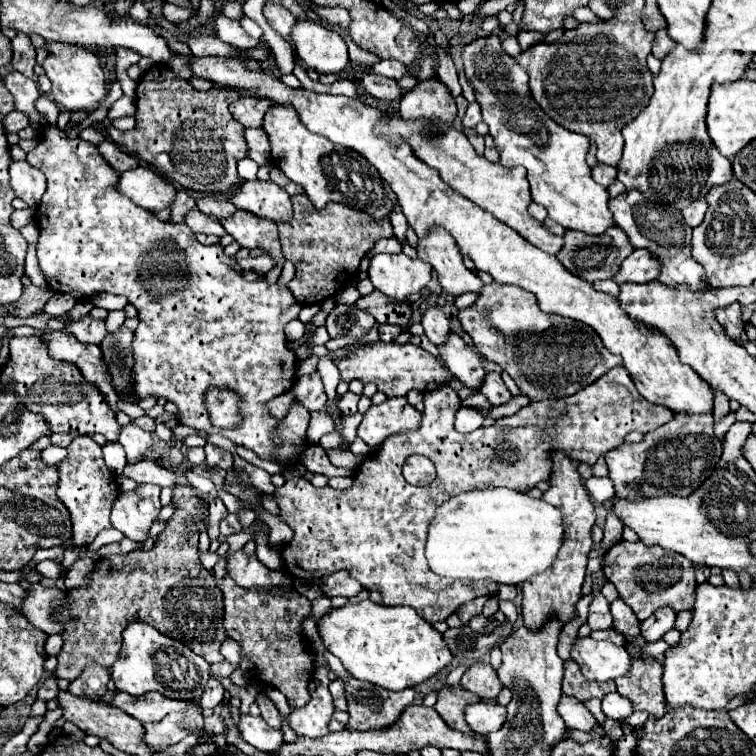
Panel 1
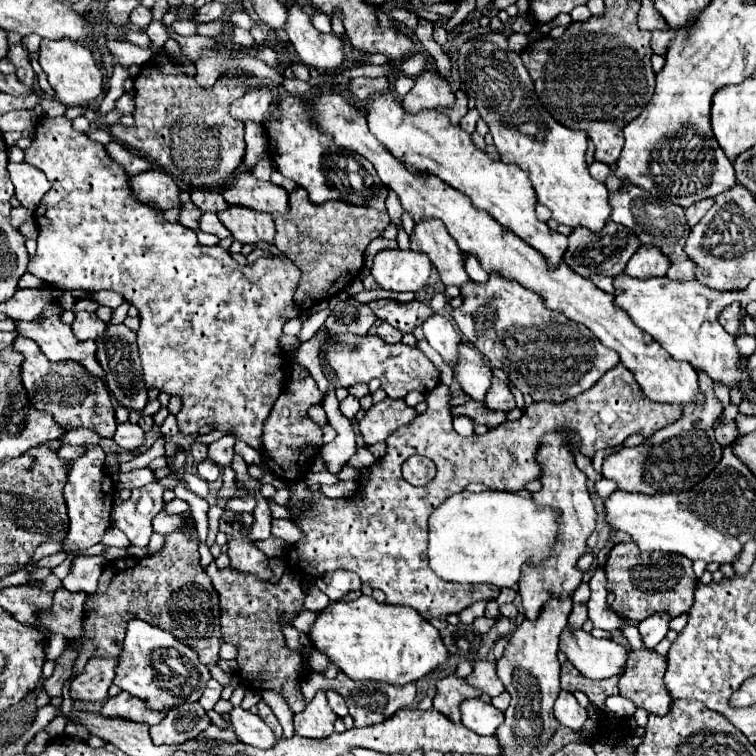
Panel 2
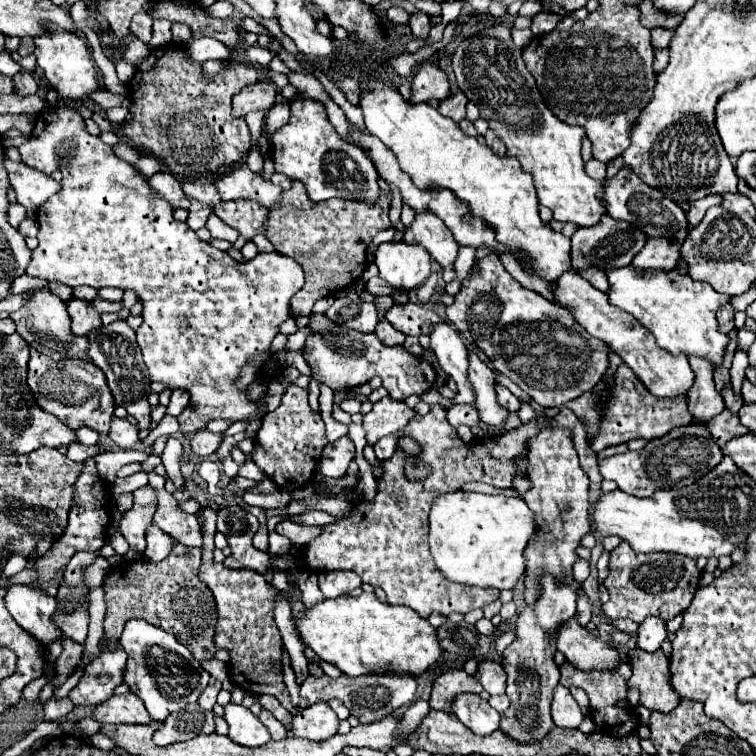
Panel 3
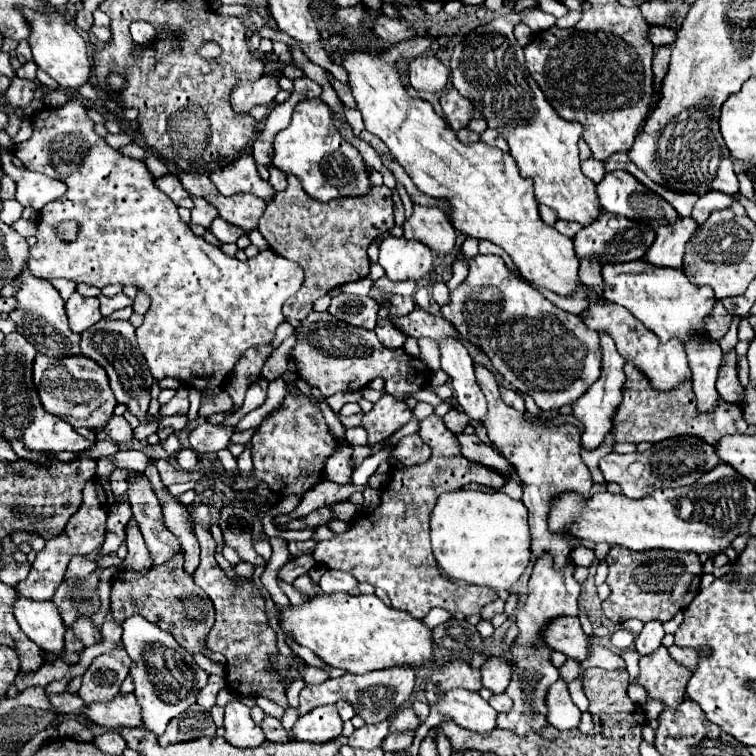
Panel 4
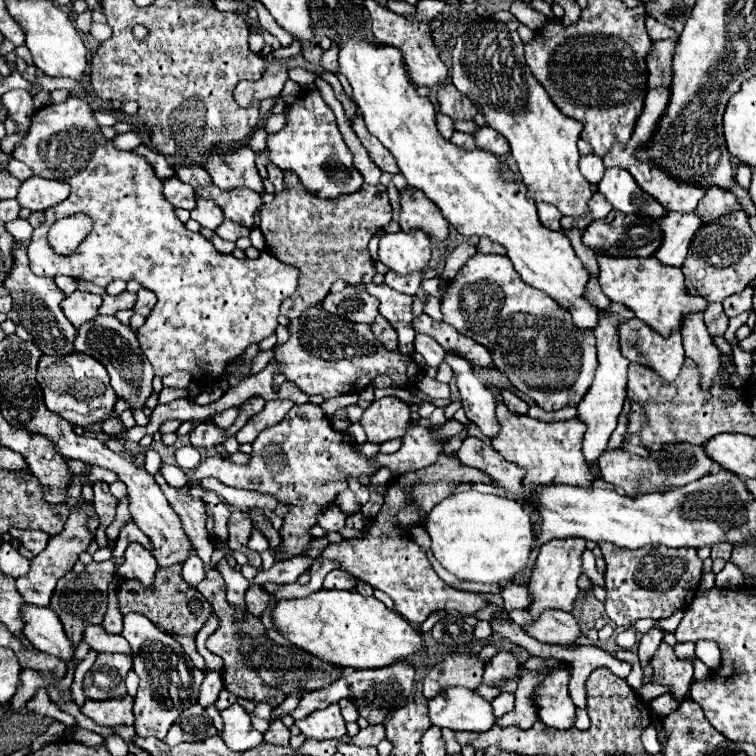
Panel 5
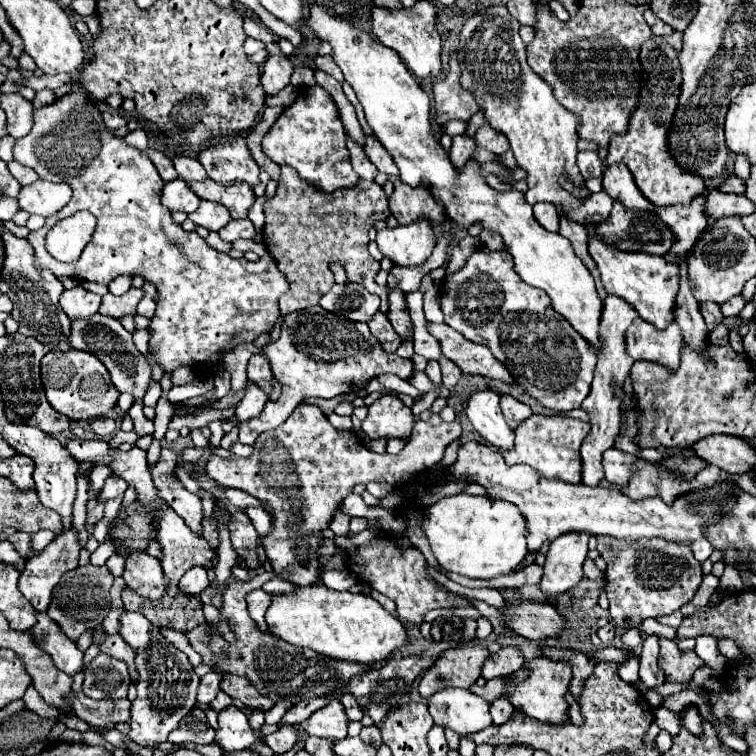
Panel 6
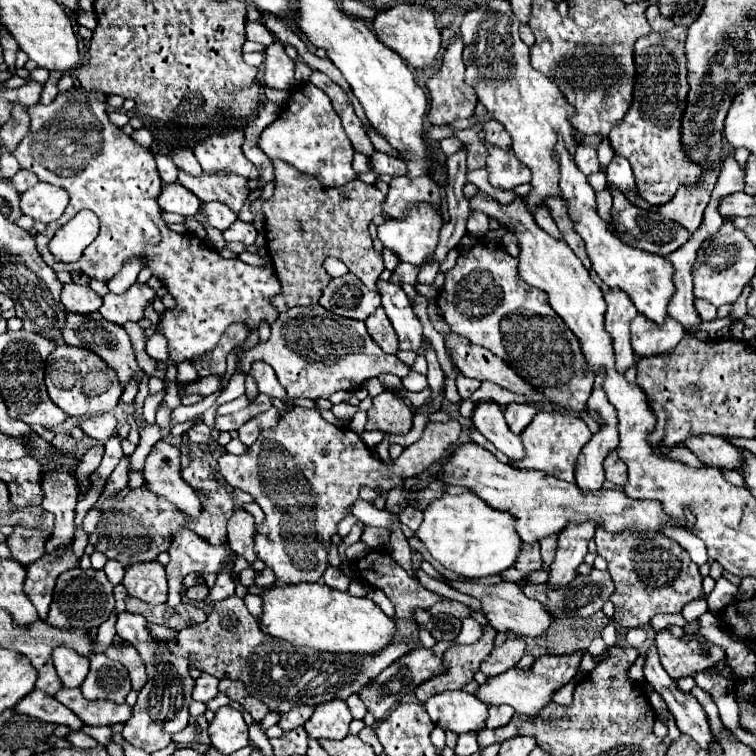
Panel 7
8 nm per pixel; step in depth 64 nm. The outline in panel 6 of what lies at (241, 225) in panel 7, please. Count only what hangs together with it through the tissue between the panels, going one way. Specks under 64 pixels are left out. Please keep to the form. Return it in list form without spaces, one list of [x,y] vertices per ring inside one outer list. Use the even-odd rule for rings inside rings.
[[[230,220],[230,222],[226,224],[226,228],[222,228],[218,234],[220,234],[222,240],[234,242],[234,240],[238,240],[238,238],[248,238],[248,240],[252,240],[254,234],[256,234],[256,230],[254,230],[254,224],[252,224],[250,220]]]

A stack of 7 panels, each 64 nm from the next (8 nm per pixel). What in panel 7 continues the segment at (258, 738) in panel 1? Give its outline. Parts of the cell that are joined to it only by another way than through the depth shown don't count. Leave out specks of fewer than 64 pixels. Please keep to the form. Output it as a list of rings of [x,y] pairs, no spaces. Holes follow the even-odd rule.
[[[224,706],[216,712],[214,720],[208,726],[208,734],[212,746],[216,746],[216,750],[222,754],[232,754],[250,744],[248,724],[244,722],[242,712],[232,706]]]

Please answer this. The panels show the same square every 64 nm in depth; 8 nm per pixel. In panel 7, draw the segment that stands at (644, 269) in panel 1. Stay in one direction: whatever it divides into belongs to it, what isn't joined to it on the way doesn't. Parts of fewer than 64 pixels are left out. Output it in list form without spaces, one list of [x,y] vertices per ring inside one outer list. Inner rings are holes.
[[[704,172],[700,178],[700,184],[692,186],[692,188],[680,188],[680,192],[676,192],[676,196],[664,204],[664,206],[654,207],[638,194],[627,194],[629,201],[644,210],[658,212],[668,220],[674,220],[676,224],[680,224],[682,228],[686,228],[690,234],[696,232],[702,224],[704,218],[704,210],[710,202],[712,196],[712,188],[716,184],[718,172]]]

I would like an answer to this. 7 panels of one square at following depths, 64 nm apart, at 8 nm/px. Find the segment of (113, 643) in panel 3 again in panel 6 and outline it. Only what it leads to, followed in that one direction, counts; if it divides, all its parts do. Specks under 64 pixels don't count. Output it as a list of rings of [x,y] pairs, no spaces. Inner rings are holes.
[[[124,588],[122,592],[124,610],[134,610],[144,614],[156,628],[174,628],[180,632],[190,632],[192,628],[204,624],[202,602],[198,596],[178,592],[174,598],[164,592],[158,600],[140,598],[132,588]]]

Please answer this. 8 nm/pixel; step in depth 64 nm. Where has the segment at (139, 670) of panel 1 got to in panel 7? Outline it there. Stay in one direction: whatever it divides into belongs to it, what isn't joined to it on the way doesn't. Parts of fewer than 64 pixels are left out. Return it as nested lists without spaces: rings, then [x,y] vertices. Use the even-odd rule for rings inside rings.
[[[122,612],[116,622],[116,634],[120,640],[134,646],[146,666],[148,680],[138,692],[138,700],[132,708],[132,718],[124,724],[122,736],[136,748],[142,748],[146,752],[162,750],[170,744],[170,736],[174,732],[180,732],[188,724],[188,706],[192,702],[192,690],[194,690],[194,678],[190,676],[190,662],[184,656],[174,656],[168,652],[168,646],[152,636],[152,632],[146,628],[146,620],[140,614],[128,614]]]

